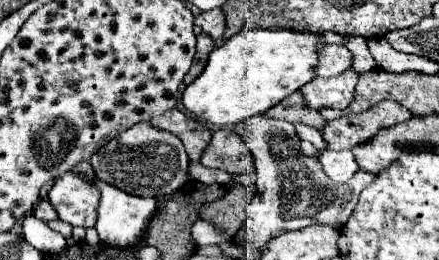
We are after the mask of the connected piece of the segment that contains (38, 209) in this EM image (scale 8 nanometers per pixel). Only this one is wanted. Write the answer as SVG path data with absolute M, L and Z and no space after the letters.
M46 197L42 199L42 203L40 203L40 205L36 205L36 207L34 207L34 215L36 215L38 219L42 219L42 221L58 219L58 213L52 209L52 205L46 201Z

